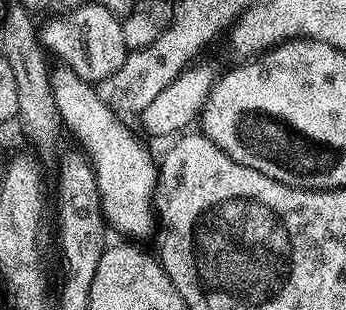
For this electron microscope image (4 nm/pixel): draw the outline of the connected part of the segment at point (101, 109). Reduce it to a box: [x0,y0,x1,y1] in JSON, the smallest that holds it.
[50,65,158,241]

